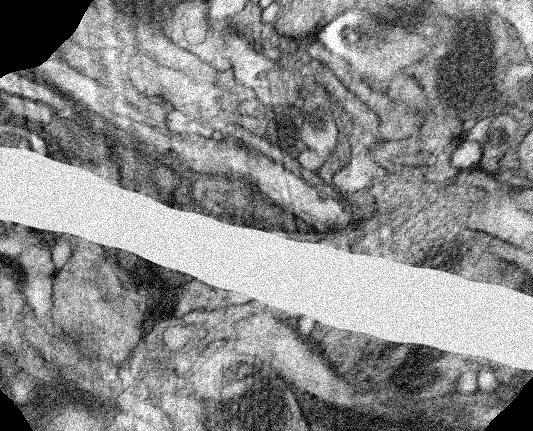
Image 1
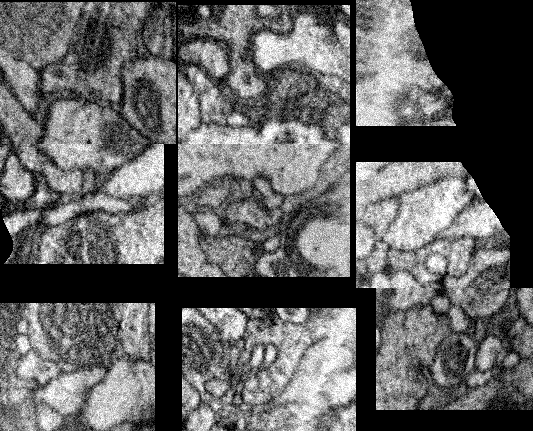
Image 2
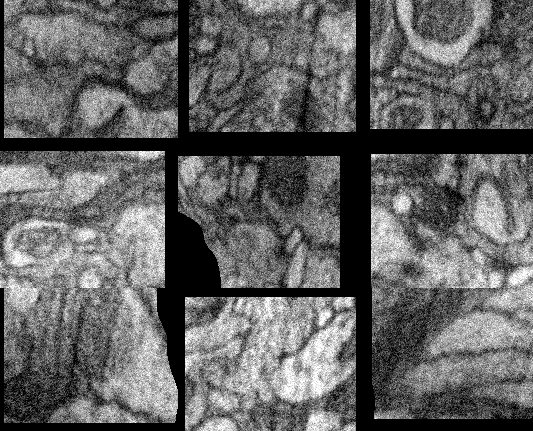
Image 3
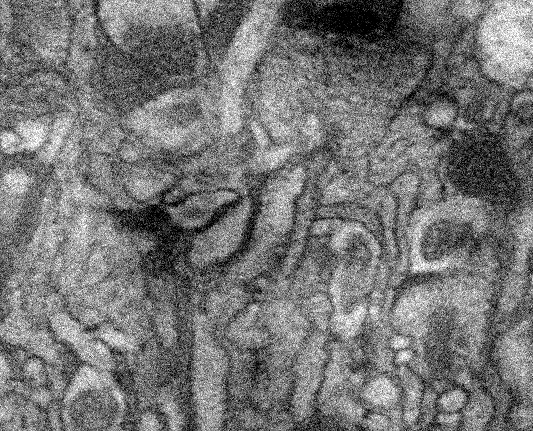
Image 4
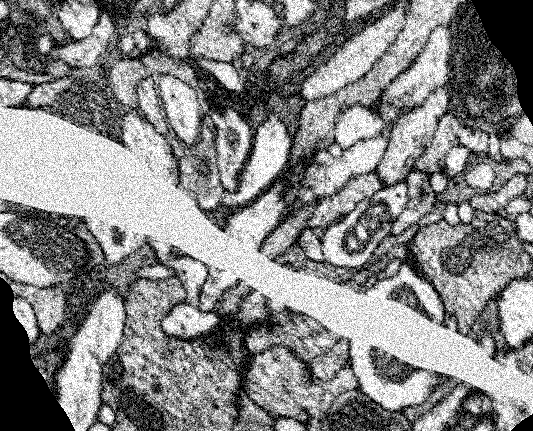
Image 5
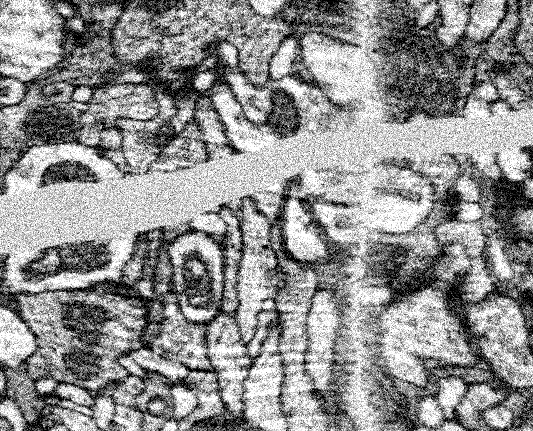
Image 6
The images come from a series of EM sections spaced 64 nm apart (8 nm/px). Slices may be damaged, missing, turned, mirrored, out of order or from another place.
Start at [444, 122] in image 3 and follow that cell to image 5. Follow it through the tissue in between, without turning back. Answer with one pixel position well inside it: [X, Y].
[309, 243]

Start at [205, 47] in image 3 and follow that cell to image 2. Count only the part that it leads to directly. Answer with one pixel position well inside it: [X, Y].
[199, 423]

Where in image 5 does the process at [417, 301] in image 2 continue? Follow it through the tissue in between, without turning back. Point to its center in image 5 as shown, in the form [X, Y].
[451, 214]

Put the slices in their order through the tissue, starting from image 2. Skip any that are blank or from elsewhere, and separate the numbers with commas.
2, 1, 4, 5, 6, 3

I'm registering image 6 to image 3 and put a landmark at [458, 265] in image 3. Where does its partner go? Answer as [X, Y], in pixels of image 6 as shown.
[452, 245]

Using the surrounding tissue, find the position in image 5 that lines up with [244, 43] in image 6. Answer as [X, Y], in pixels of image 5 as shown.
[151, 316]

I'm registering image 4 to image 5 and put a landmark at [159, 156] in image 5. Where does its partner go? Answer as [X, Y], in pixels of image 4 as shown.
[178, 131]

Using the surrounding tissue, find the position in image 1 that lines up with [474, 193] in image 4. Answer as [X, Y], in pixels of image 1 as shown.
[446, 59]

